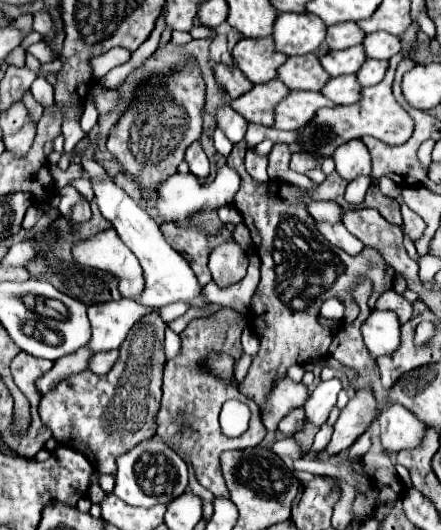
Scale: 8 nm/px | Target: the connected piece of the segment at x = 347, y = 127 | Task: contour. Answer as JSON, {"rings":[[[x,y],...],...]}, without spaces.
{"rings":[[[401,52],[391,58],[391,67],[389,67],[385,79],[379,85],[365,87],[363,99],[359,103],[345,105],[345,107],[333,107],[333,109],[325,107],[325,109],[317,111],[317,117],[311,121],[311,125],[305,125],[305,129],[299,131],[297,143],[301,143],[305,147],[305,151],[317,153],[319,157],[327,157],[327,155],[331,157],[339,145],[343,145],[351,139],[359,139],[363,135],[371,135],[371,137],[375,137],[387,145],[405,143],[413,133],[413,119],[397,103],[397,99],[393,97],[393,91],[391,91],[391,83],[393,83],[395,71],[401,59]]]}

